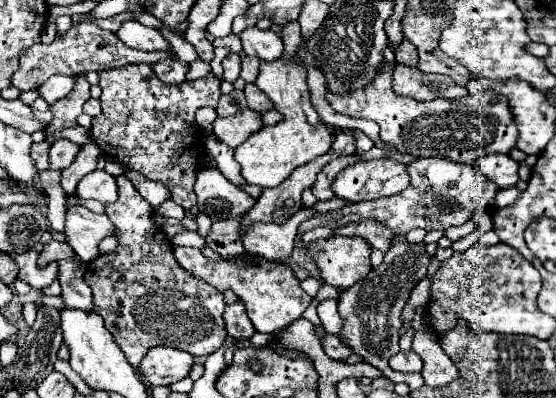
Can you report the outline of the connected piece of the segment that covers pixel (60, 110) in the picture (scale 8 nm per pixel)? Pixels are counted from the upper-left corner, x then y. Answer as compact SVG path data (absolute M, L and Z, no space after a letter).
M79 76L75 88L61 100L57 100L51 106L53 112L53 122L45 128L45 138L51 140L55 138L55 134L77 126L77 118L83 114L83 104L89 100L89 82L85 80L85 76Z

